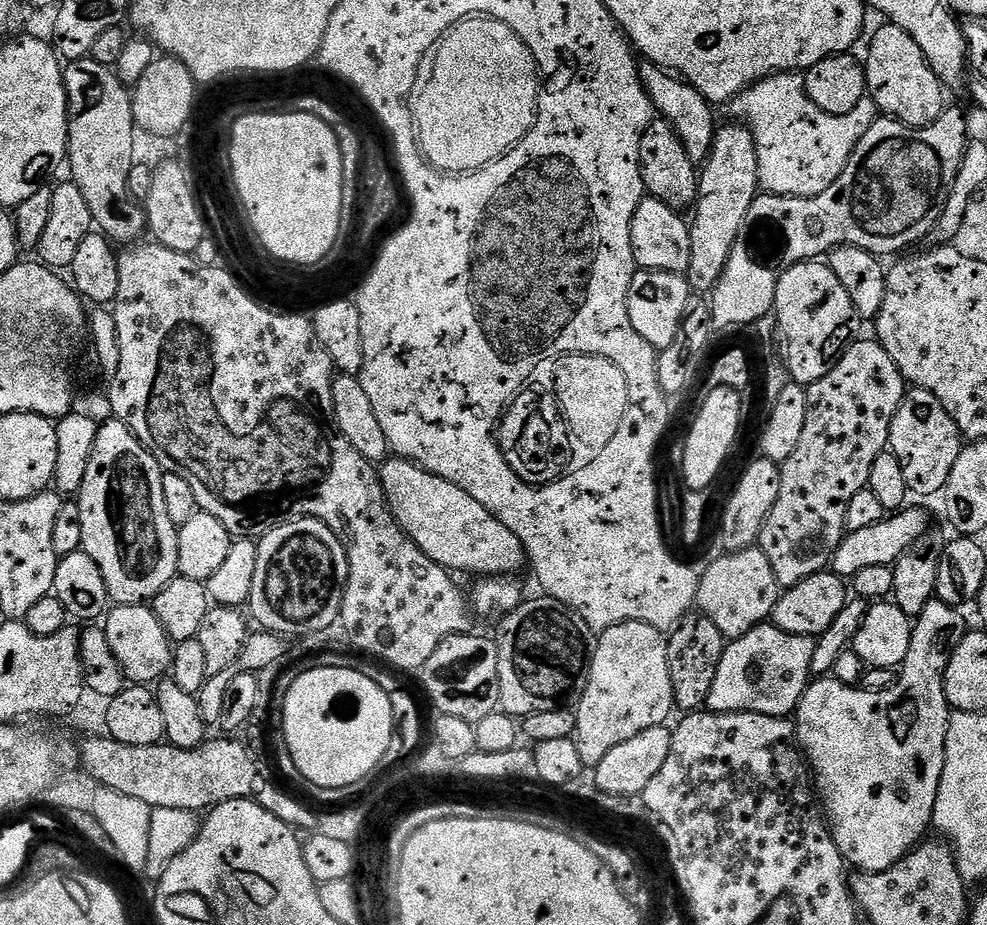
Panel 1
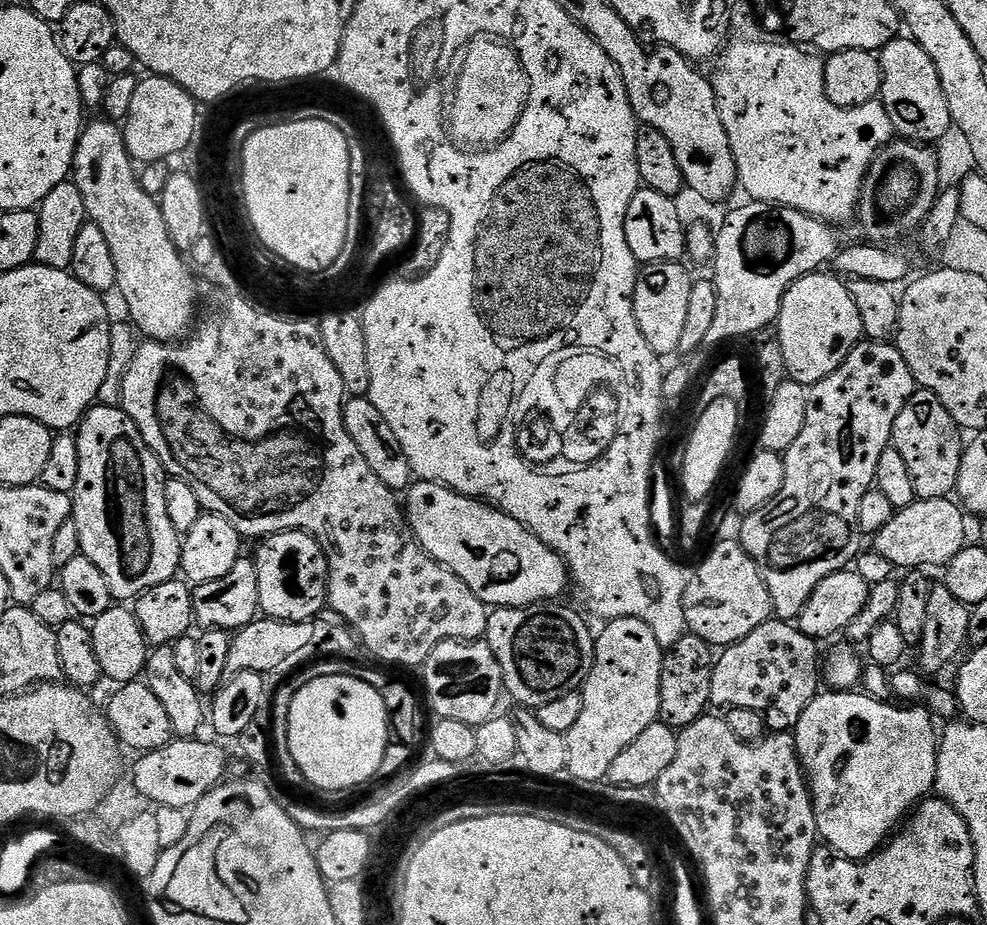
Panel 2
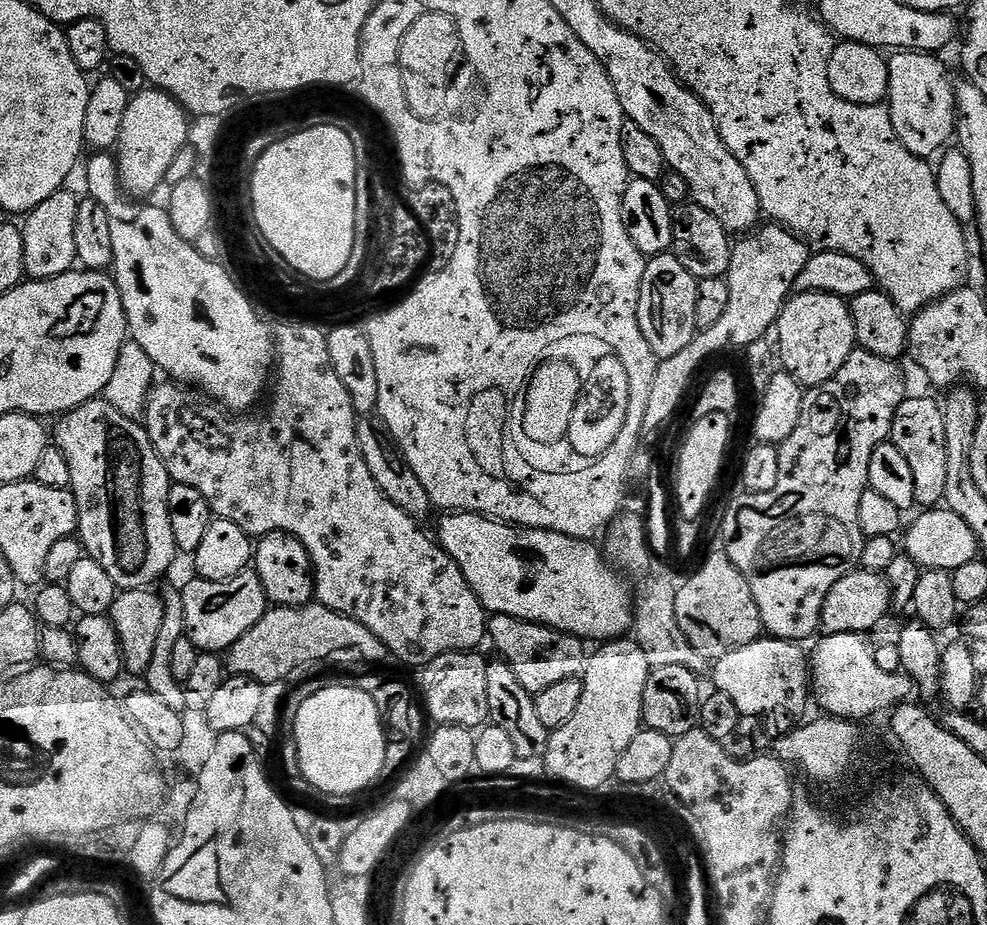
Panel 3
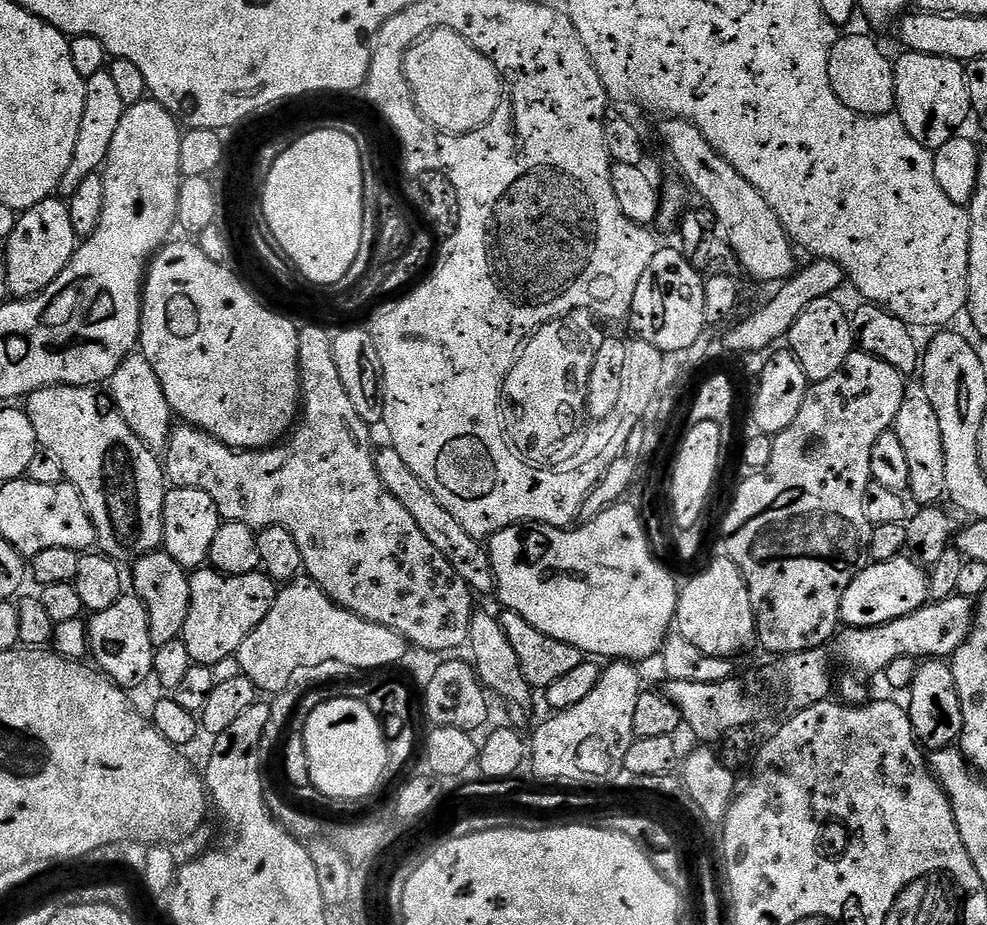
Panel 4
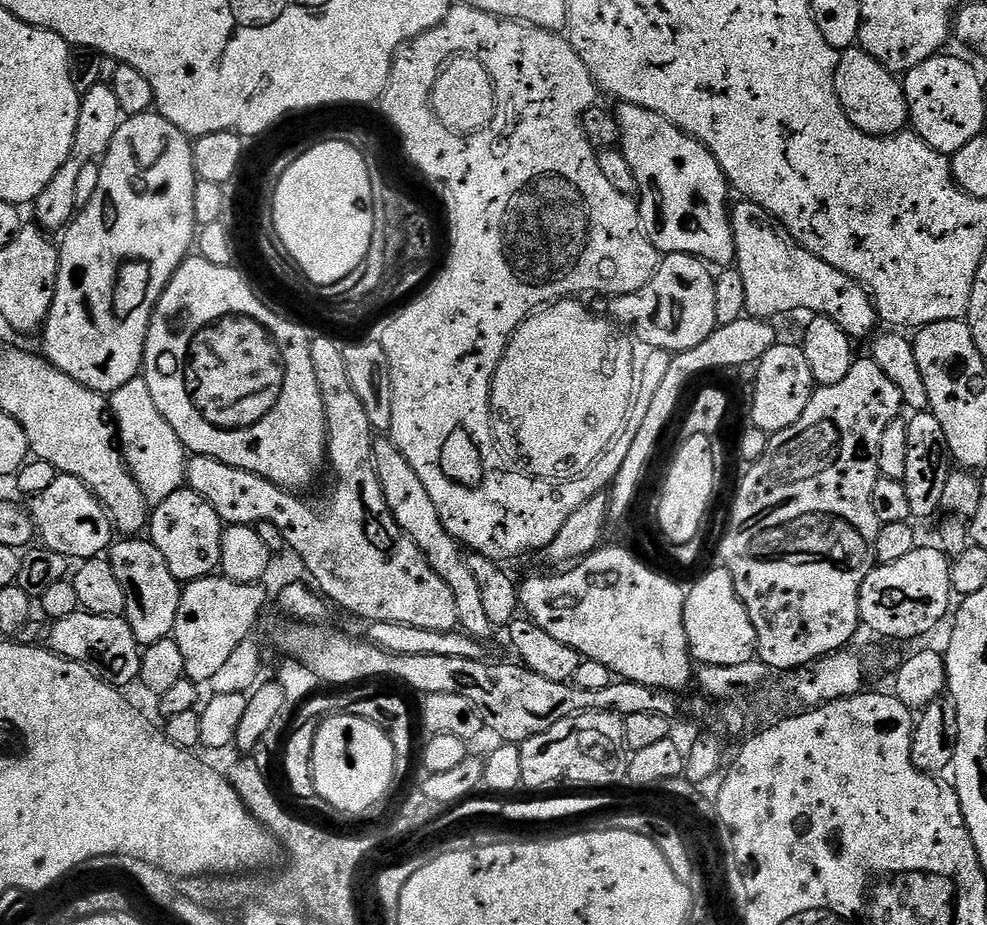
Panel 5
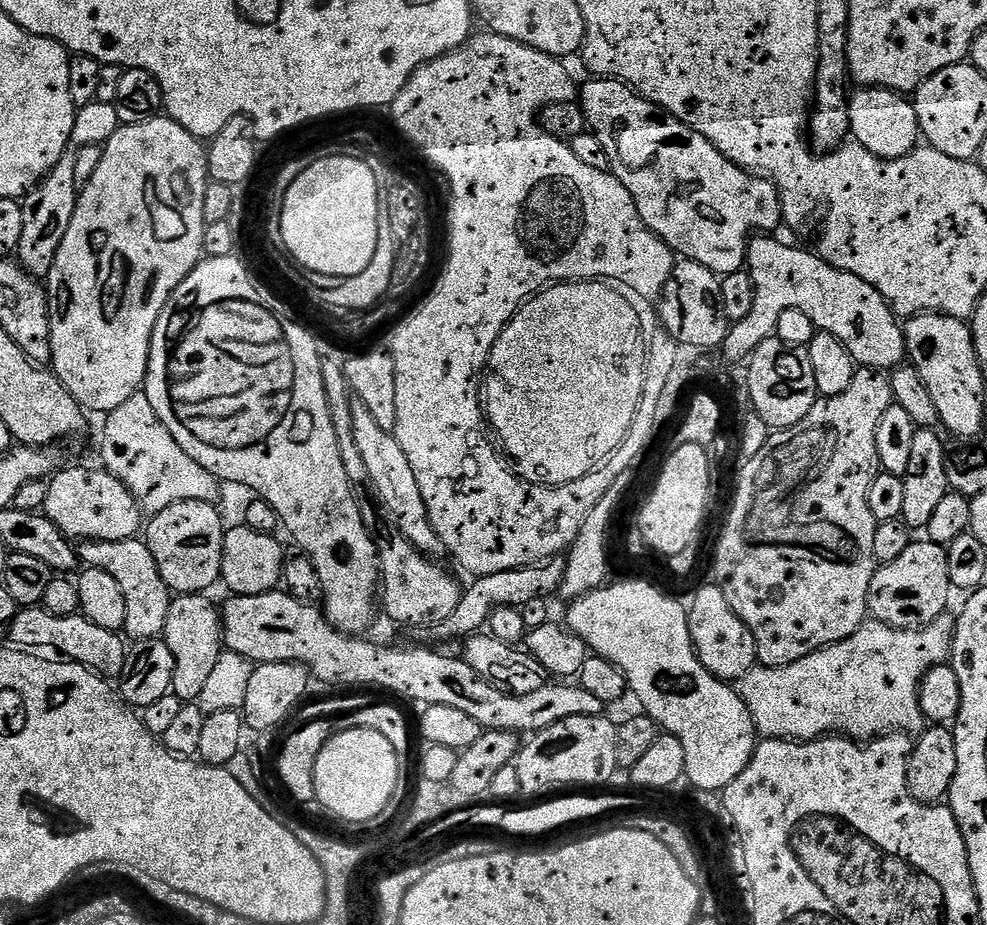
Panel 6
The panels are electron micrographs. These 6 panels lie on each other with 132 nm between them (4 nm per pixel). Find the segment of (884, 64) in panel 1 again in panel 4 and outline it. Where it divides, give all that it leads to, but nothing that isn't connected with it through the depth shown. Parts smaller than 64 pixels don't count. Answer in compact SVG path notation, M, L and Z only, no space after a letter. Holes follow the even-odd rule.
M905 51L904 57L895 61L896 70L896 107L900 121L906 126L911 136L929 138L928 136L949 135L948 127L956 124L964 115L969 115L968 73L965 65L958 60L918 54Z

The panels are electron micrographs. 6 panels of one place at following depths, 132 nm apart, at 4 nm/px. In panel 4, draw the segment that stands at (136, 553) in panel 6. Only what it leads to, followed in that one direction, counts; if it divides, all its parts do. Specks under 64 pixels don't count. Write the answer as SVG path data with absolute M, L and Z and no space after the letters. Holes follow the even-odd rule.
M157 550L138 558L131 565L131 591L146 606L150 618L150 638L157 648L166 642L181 639L186 626L186 614L190 610L190 576L185 568L178 566L174 558L163 550Z

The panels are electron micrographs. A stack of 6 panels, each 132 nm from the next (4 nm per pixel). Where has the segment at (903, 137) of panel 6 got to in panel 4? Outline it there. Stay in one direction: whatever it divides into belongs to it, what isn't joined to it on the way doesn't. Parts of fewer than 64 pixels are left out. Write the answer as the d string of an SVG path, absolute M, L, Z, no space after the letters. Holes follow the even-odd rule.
M841 35L828 55L828 77L834 94L850 110L864 116L887 116L896 107L893 61L868 36Z

